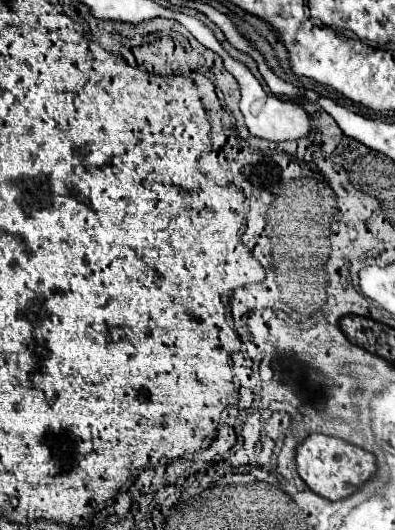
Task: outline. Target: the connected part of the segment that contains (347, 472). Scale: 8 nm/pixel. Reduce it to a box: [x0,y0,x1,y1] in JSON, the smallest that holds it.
[297,434,375,500]

